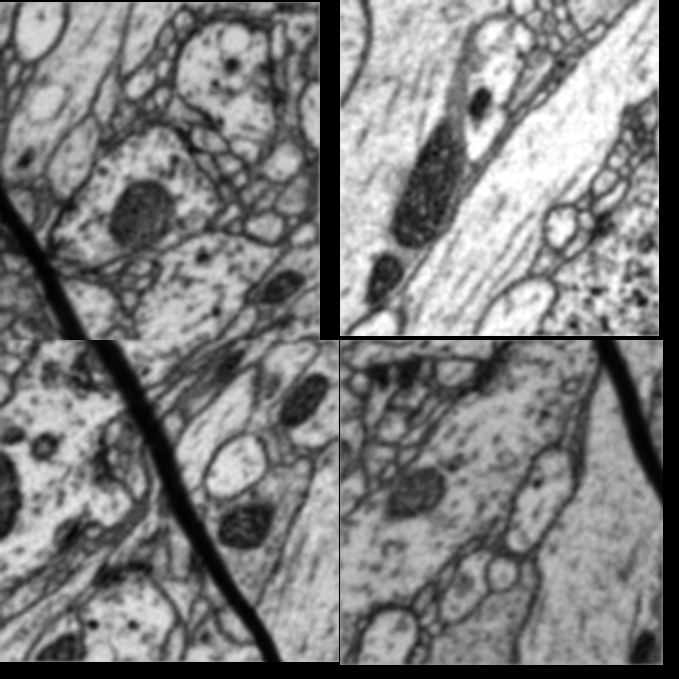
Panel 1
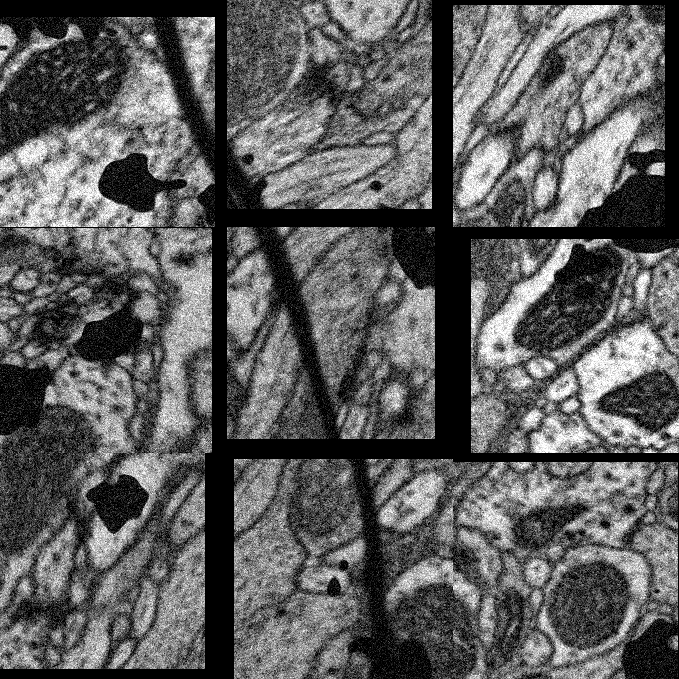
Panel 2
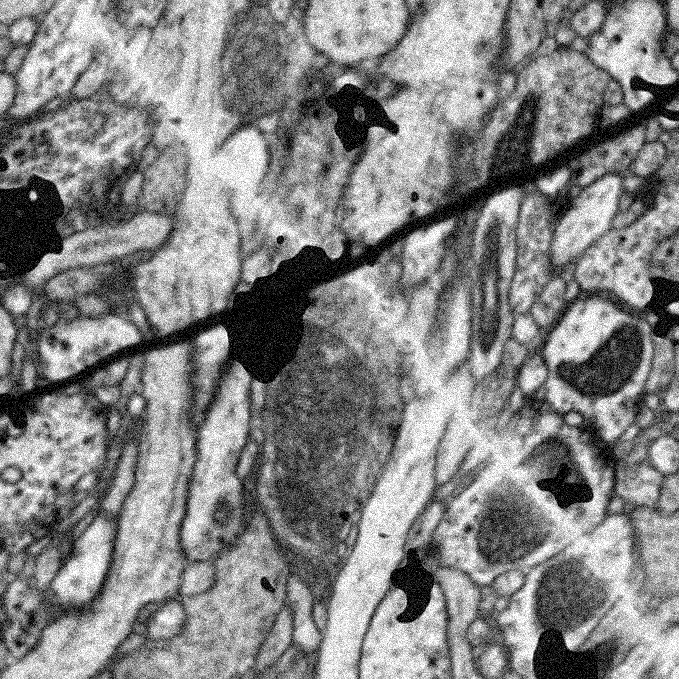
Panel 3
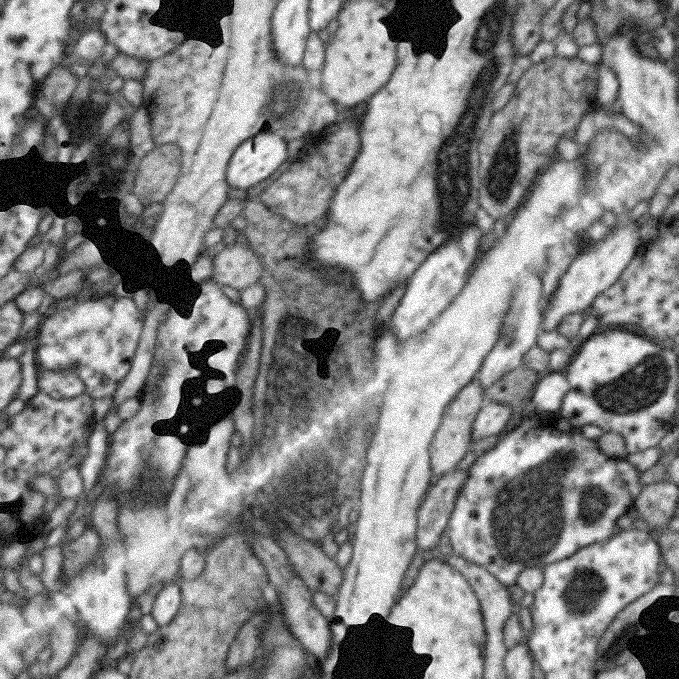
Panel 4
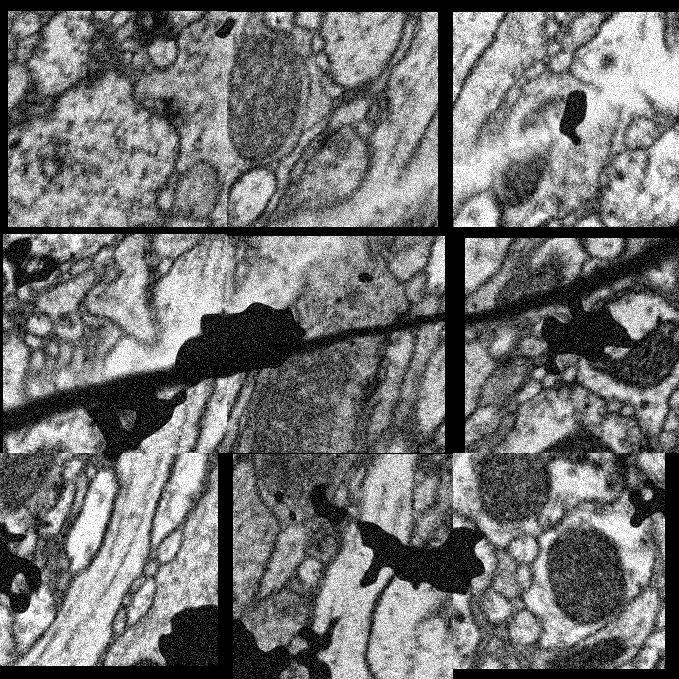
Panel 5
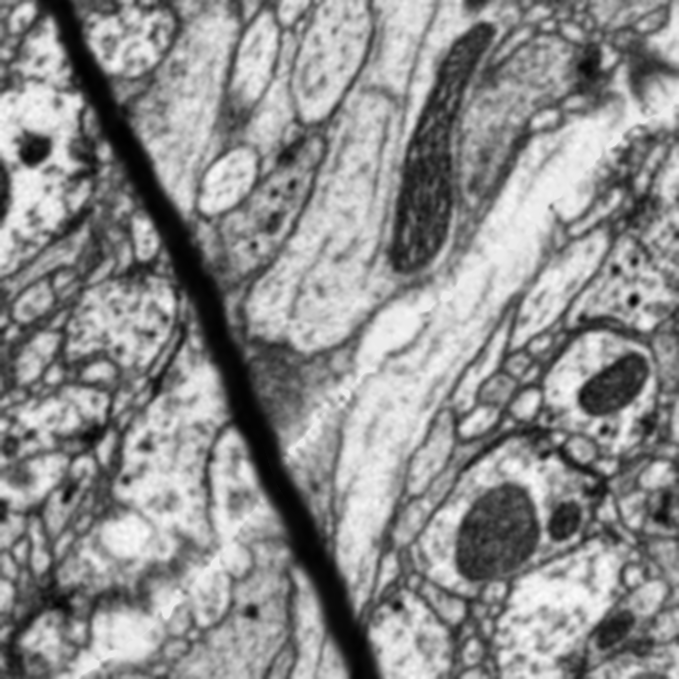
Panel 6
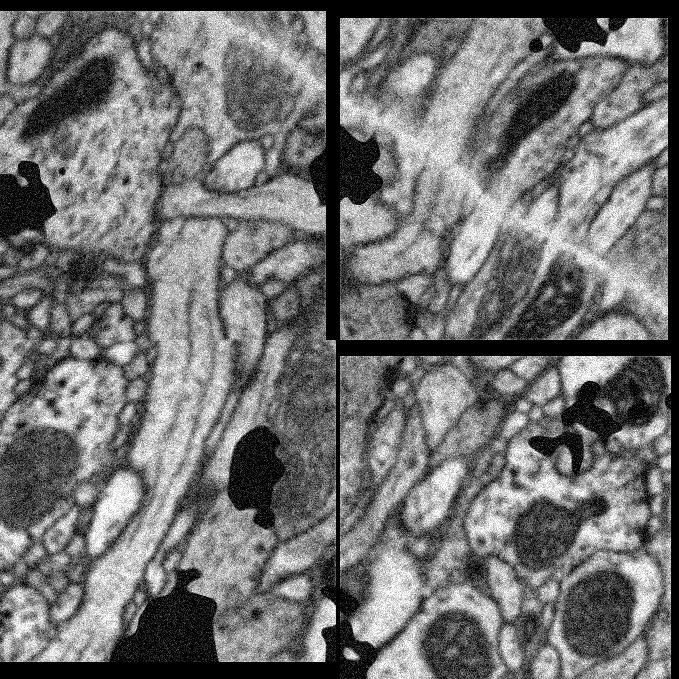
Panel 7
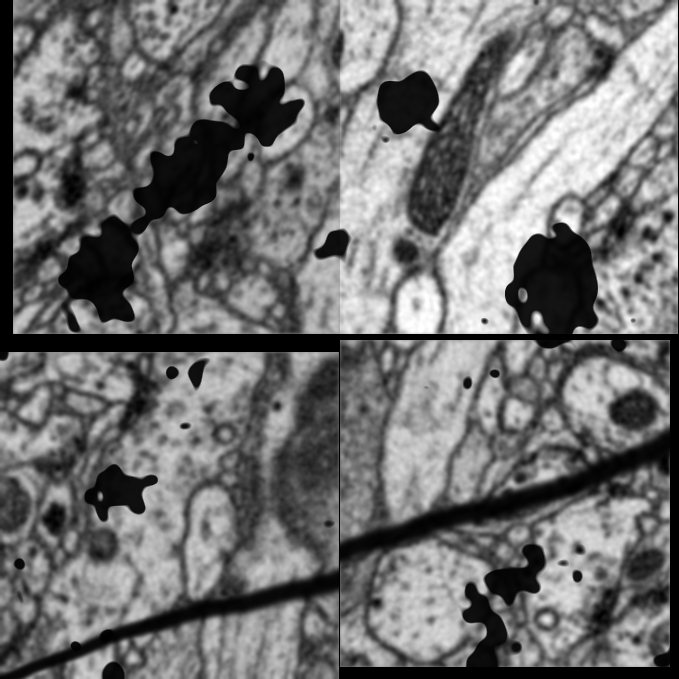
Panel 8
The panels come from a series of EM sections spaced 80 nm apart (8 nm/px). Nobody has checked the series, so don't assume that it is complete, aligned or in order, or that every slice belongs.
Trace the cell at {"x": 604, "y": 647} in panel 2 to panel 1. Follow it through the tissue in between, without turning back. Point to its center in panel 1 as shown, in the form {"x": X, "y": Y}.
{"x": 200, "y": 294}

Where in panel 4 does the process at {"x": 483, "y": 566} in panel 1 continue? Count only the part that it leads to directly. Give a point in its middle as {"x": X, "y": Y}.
{"x": 167, "y": 605}

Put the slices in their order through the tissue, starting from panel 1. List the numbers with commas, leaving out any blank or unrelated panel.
1, 8, 6, 4, 3, 5, 7, 2

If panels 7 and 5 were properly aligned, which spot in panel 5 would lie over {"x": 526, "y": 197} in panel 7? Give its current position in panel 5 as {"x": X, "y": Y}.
{"x": 567, "y": 210}

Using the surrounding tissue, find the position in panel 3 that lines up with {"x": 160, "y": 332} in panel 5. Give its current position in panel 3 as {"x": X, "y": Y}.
{"x": 150, "y": 320}

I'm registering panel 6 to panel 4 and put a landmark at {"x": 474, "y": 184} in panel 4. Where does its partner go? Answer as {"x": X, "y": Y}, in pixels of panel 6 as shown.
{"x": 449, "y": 185}

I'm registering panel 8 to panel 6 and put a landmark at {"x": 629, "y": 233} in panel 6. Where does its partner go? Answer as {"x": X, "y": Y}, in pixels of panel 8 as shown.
{"x": 610, "y": 260}

